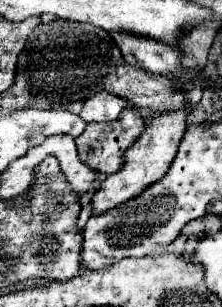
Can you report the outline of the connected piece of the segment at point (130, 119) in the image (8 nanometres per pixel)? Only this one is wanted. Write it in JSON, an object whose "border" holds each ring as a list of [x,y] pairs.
{"border":[[[126,107],[124,113],[120,113],[118,119],[112,123],[106,123],[106,125],[102,125],[102,123],[90,125],[88,123],[84,133],[80,137],[76,137],[76,147],[78,147],[80,159],[100,173],[116,173],[124,167],[124,153],[144,133],[144,129],[146,129],[144,117],[134,107]]]}

